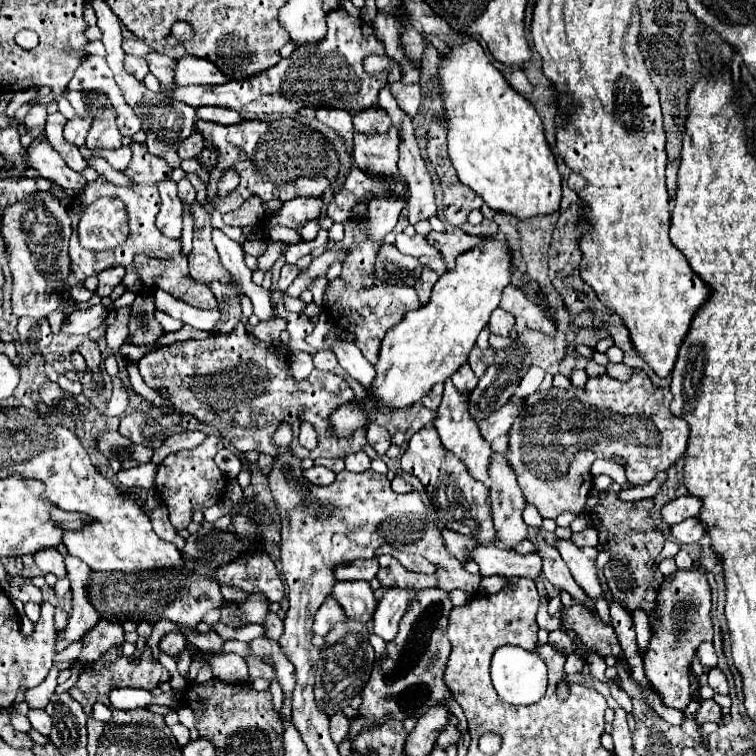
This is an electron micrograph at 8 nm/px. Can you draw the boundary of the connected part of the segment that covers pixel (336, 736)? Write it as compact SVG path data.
M335 712L331 716L331 726L329 726L329 732L335 744L343 742L343 736L347 736L347 728L349 728L349 718L343 712Z

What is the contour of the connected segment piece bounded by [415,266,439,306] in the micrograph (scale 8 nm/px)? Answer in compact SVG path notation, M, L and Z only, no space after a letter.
M423 266L423 274L419 276L419 280L417 280L417 284L415 284L415 292L417 292L417 296L419 296L421 306L427 304L427 300L429 300L429 296L431 296L431 288L435 286L437 278L439 278L439 276L437 276L431 268Z

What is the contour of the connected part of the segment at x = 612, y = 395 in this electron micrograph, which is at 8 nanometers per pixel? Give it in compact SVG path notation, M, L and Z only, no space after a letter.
M633 368L629 382L619 382L609 374L601 374L589 376L583 388L569 386L567 390L559 390L553 386L547 394L533 392L525 396L523 408L511 426L507 448L507 460L517 474L517 482L525 500L535 504L543 518L557 518L561 512L581 514L585 510L587 494L591 492L591 464L597 458L623 458L623 468L627 474L647 474L649 470L657 474L667 470L677 458L685 454L689 440L689 424L681 418L673 418L669 412L671 400L671 390L653 386L649 376L639 368Z

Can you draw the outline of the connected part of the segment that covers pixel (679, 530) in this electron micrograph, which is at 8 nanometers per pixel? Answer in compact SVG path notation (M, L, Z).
M689 518L679 524L671 524L669 534L677 544L691 544L691 542L701 542L701 538L705 536L705 528L697 518Z

